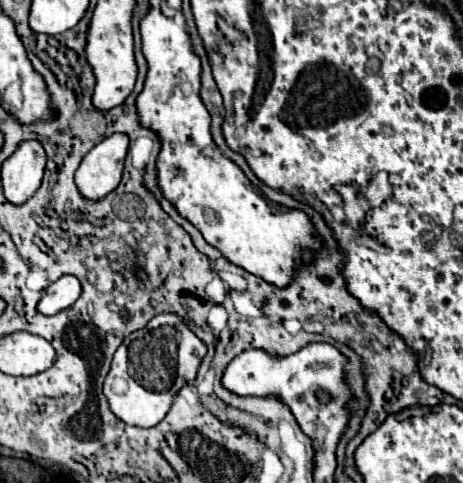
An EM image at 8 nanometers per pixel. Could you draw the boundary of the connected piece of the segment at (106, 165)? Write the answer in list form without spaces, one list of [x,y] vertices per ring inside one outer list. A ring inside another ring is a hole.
[[[119,132],[107,136],[85,154],[75,172],[75,184],[85,198],[99,200],[119,186],[127,148],[129,136]]]

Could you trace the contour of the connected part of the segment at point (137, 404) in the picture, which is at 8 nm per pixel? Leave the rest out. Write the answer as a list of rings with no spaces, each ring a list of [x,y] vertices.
[[[171,312],[153,316],[145,328],[129,334],[123,340],[113,358],[111,370],[103,384],[111,412],[131,426],[157,426],[169,412],[173,398],[181,390],[181,386],[195,380],[205,352],[207,346],[203,344],[203,340],[199,340],[189,330],[181,316]]]

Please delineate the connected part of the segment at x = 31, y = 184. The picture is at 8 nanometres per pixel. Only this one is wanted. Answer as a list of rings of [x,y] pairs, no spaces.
[[[25,140],[1,166],[1,182],[5,198],[13,204],[23,204],[31,198],[43,178],[45,148],[39,140]]]

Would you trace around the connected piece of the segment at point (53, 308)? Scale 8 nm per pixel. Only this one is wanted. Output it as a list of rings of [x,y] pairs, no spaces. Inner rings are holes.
[[[61,276],[57,282],[49,284],[49,288],[45,290],[43,298],[37,304],[37,310],[41,314],[51,316],[75,304],[79,296],[81,296],[81,282],[75,276]]]

